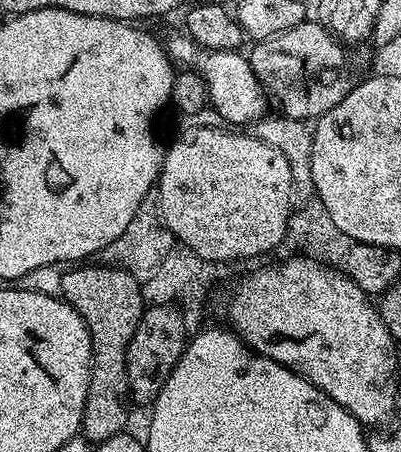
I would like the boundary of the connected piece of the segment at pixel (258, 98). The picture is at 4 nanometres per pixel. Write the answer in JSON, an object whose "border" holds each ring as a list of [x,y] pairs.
{"border":[[[185,33],[168,36],[167,39],[164,39],[164,46],[167,55],[175,64],[189,65],[201,75],[210,94],[209,106],[212,111],[214,107],[215,113],[223,119],[223,121],[221,120],[223,124],[254,123],[258,118],[261,120],[267,114],[268,92],[256,77],[249,58],[241,50],[203,51]]]}

